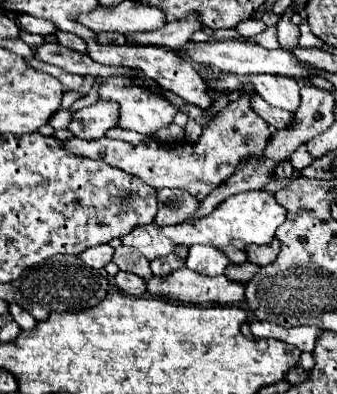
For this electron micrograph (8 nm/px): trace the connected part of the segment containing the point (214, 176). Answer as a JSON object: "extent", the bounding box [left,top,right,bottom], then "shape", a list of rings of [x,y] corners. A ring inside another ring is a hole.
{"extent":[65,91,269,199],"shape":[[[255,91],[241,93],[231,105],[221,109],[215,117],[215,121],[203,129],[203,135],[197,143],[177,143],[177,145],[131,145],[125,141],[115,139],[67,139],[65,147],[73,151],[75,155],[89,157],[89,159],[103,159],[111,167],[119,167],[139,179],[143,179],[147,185],[155,189],[163,187],[181,187],[189,191],[197,199],[205,199],[211,191],[227,183],[229,177],[235,175],[239,161],[243,157],[259,157],[261,151],[265,151],[265,145],[269,141],[269,127],[267,121],[263,121],[257,113],[251,109],[251,97],[257,95]]]}

